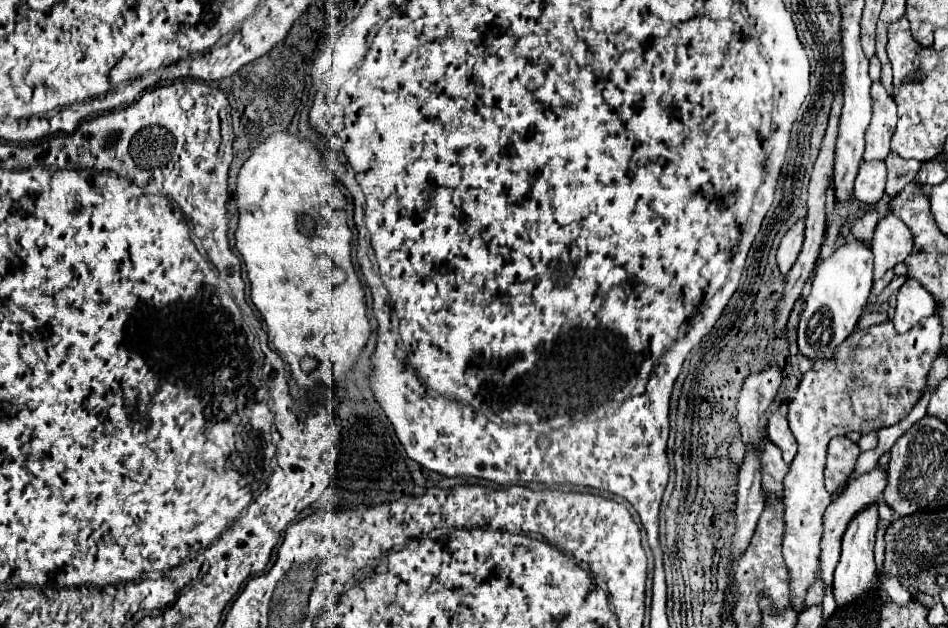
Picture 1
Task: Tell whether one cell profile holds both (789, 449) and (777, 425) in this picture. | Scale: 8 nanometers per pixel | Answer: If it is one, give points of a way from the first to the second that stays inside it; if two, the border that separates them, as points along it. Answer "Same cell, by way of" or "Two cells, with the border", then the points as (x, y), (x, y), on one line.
Same cell, by way of (785, 436)

